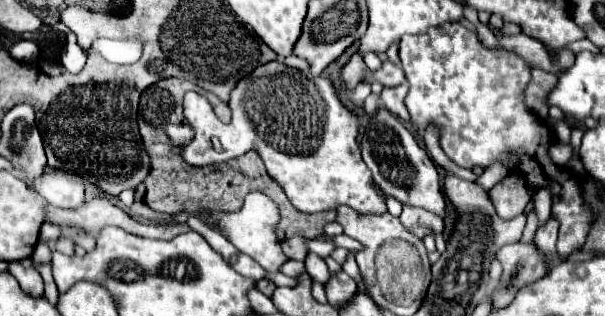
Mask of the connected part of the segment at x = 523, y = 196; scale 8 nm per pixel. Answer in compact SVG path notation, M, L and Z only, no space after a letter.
M508 175L490 190L490 196L498 214L510 220L524 212L532 190L524 185L521 176Z

